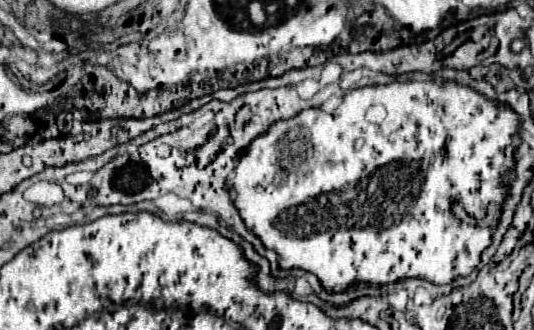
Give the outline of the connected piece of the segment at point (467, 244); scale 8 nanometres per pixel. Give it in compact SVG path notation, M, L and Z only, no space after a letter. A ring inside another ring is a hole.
M392 82L386 86L364 86L350 90L334 112L320 112L318 108L302 110L290 120L278 120L270 130L258 136L246 154L240 156L236 172L230 174L226 188L234 194L236 208L244 224L280 256L280 268L304 268L320 278L328 292L350 290L356 280L366 280L374 286L394 282L398 278L426 278L434 284L452 282L458 276L468 276L478 266L480 254L492 242L492 230L498 224L500 208L508 192L508 180L502 180L506 170L514 164L514 134L518 132L518 114L508 106L496 104L472 88L456 82ZM492 202L492 216L486 216Z

